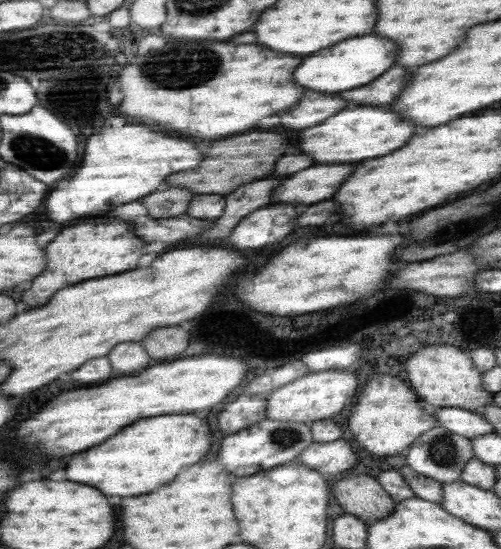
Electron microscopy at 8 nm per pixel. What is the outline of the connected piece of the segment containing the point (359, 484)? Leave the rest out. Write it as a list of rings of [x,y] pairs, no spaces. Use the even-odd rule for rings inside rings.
[[[366,473],[339,476],[330,490],[346,513],[366,518],[367,524],[388,517],[397,504],[377,477]]]

